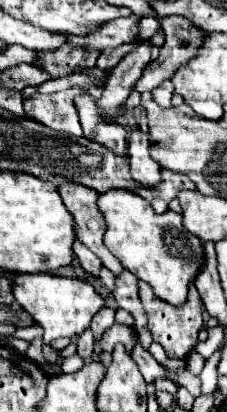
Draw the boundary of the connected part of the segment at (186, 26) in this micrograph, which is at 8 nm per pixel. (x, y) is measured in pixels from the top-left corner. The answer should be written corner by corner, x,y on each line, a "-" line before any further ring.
162,17
160,19
166,35
166,47
160,49
160,57
146,67
146,73
134,85
136,93
150,93
156,89
164,79
170,79
174,71
190,61
196,49
202,45
204,31
190,25
184,17

